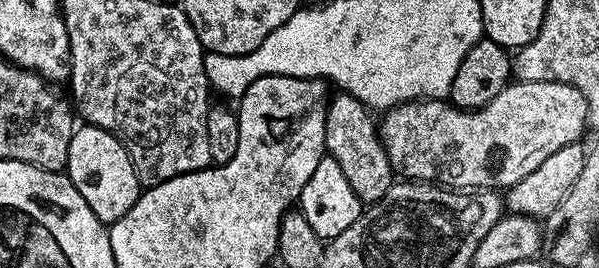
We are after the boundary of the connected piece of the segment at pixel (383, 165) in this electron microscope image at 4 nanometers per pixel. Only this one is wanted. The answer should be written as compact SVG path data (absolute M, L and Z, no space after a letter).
M339 91L336 94L328 100L325 115L323 147L326 156L332 157L337 167L341 167L345 179L349 179L349 187L353 187L353 195L357 195L359 201L377 202L397 181L397 174L379 137L379 125L376 118L375 121L371 118L374 117L372 110L362 105L352 93Z

